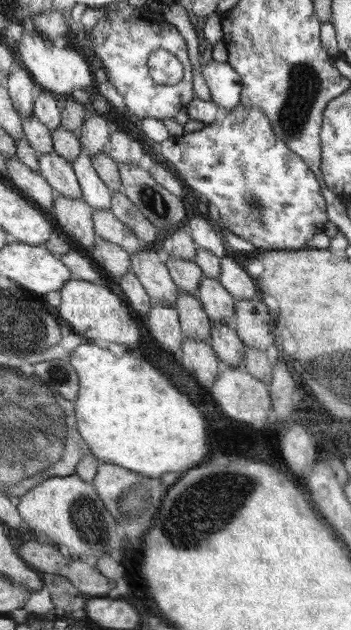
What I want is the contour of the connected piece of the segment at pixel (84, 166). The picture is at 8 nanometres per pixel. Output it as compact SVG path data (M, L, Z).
M81 153L75 161L72 161L76 177L79 179L82 198L87 205L95 209L110 209L113 192L97 176L96 169L93 167L90 156Z

